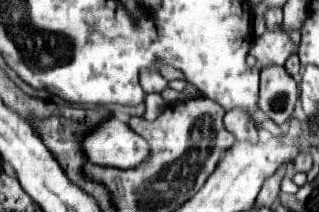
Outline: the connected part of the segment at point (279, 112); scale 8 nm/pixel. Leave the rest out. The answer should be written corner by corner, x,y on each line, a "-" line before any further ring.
277,65
261,69
261,93
259,107
261,111
279,127
285,125
297,103
297,83
293,77

